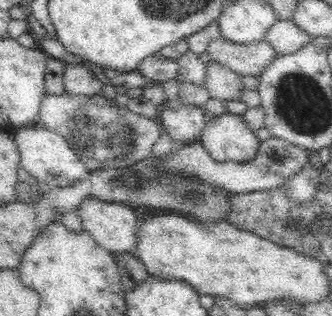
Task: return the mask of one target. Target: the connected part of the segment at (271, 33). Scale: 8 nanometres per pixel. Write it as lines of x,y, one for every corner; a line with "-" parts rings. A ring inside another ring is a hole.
279,19
265,33
265,40
273,46
277,55
280,56
296,52
303,45
312,43
312,36
299,29
293,20

